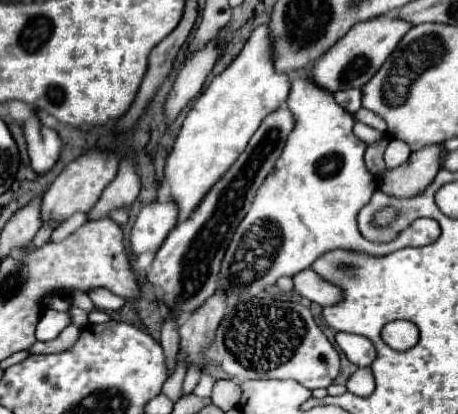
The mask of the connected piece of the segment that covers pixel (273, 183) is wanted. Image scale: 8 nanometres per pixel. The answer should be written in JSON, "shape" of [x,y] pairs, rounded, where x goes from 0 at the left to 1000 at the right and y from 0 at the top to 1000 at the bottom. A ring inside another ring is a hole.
{"shape":[[[681,155],[646,174],[629,232],[629,261],[642,275],[646,304],[598,411],[568,449],[550,502],[520,541],[485,628],[480,700],[493,710],[502,710],[507,686],[524,686],[524,720],[559,715],[611,667],[642,667],[677,647],[716,604],[755,599],[830,618],[882,594],[943,589],[961,570],[961,546],[943,527],[904,531],[852,585],[808,585],[786,565],[777,522],[825,449],[795,401],[799,343],[773,329],[773,285],[734,251],[729,227],[677,193],[677,164]]]}

